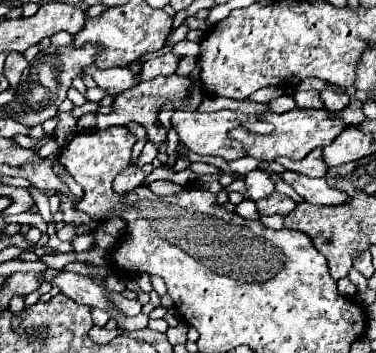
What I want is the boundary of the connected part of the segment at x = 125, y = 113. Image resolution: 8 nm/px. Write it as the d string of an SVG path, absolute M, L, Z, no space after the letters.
M168 75L168 77L156 77L156 79L150 79L150 81L142 81L136 87L126 89L126 91L116 95L112 113L108 113L108 115L96 113L96 127L104 129L104 127L110 127L110 125L126 125L126 123L134 121L134 123L140 123L148 131L150 141L160 145L166 139L166 131L158 125L158 115L156 113L158 113L162 103L188 97L188 85L190 85L190 77L180 77L180 75Z

